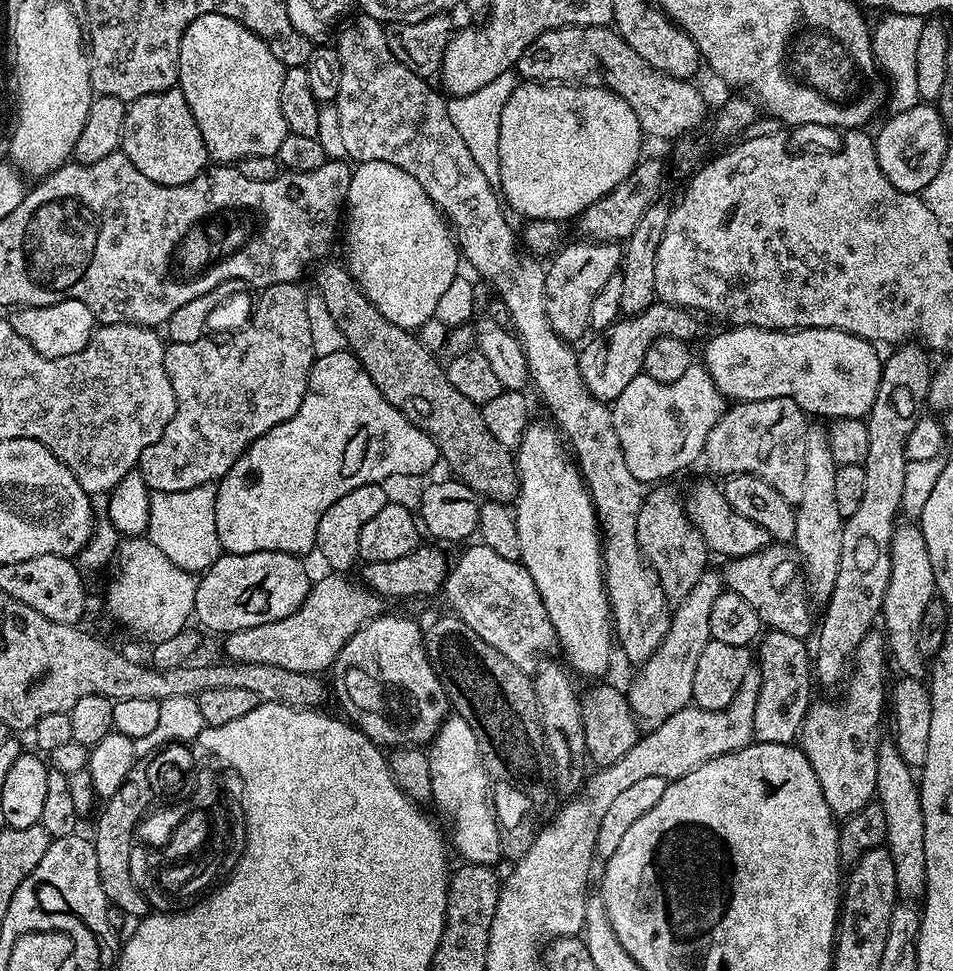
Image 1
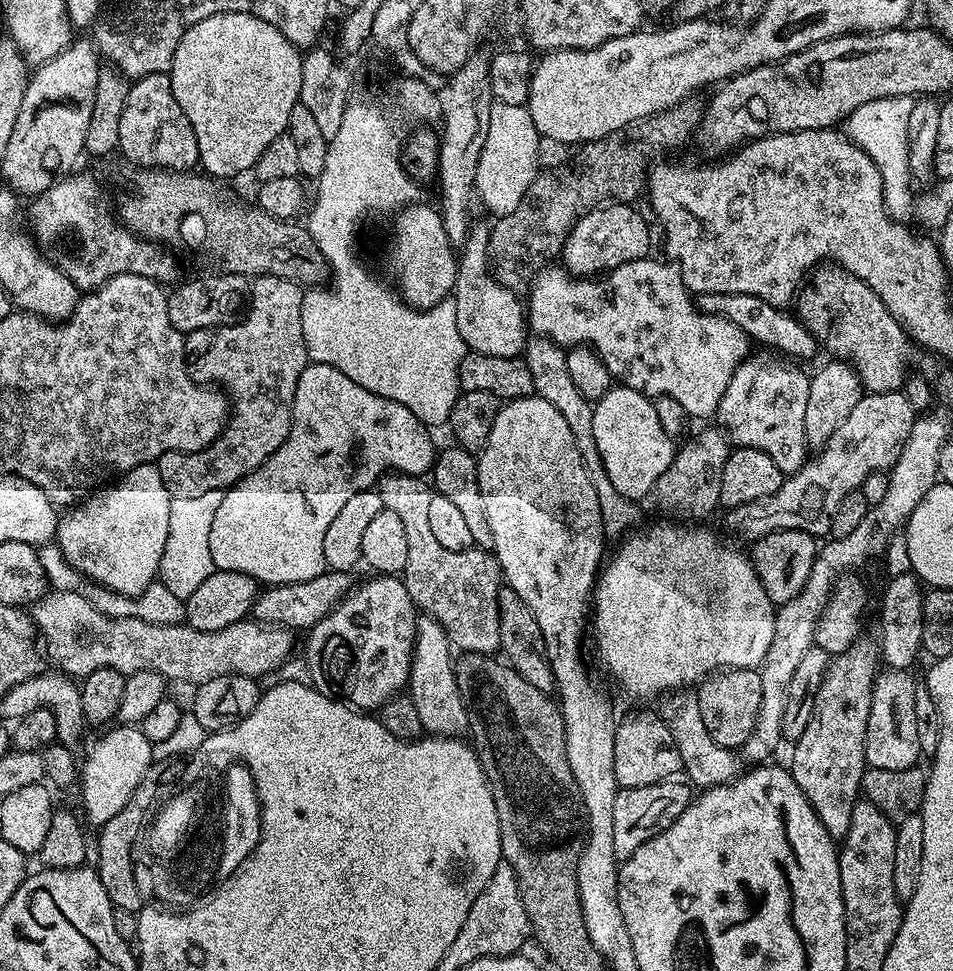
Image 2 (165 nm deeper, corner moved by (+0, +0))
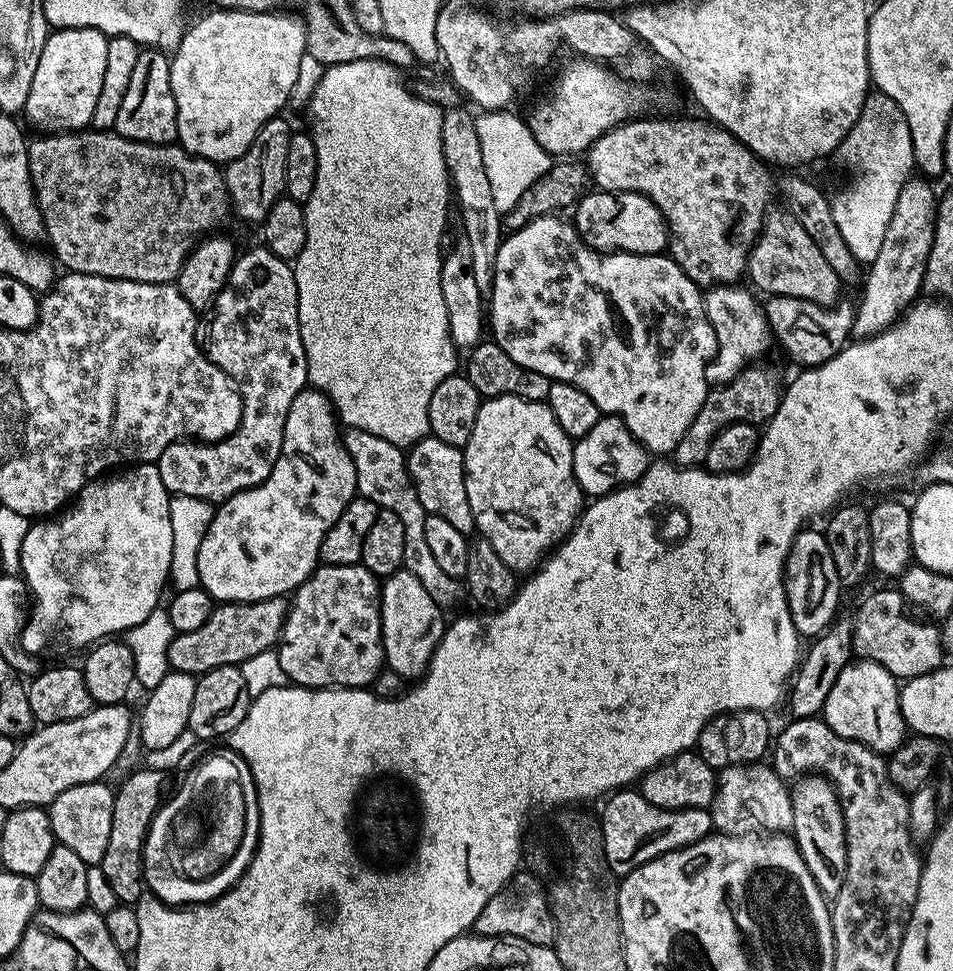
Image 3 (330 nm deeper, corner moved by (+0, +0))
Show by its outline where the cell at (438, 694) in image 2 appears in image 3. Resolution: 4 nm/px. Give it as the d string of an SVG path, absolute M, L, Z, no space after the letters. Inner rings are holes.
M401 570L392 576L383 577L380 586L380 621L384 662L405 681L415 681L428 669L430 658L446 627L446 620L440 615L440 605L430 598L430 594L426 594L422 582L418 582L414 574Z

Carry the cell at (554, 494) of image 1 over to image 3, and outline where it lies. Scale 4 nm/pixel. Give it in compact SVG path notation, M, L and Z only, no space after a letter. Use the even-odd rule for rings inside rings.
M494 396L481 403L478 418L474 418L470 442L462 449L466 498L470 498L476 532L494 546L498 558L517 574L528 574L539 568L552 549L572 533L585 507L586 497L572 469L573 443L573 437L558 426L558 418L554 418L547 403L539 400Z

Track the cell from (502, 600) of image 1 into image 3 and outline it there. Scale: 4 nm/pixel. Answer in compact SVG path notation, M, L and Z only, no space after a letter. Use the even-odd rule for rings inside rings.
M345 427L342 439L346 450L352 456L354 462L354 474L356 475L356 490L359 495L365 496L377 506L398 514L402 522L402 530L406 530L406 550L404 551L403 571L414 574L418 582L422 582L426 594L434 598L434 602L441 609L452 608L466 592L465 585L459 579L450 574L445 574L434 562L434 554L430 554L430 546L426 546L426 534L424 533L424 507L416 503L416 491L412 485L412 479L408 473L408 461L403 447L394 442L386 442L386 438L378 438L378 434L369 434L366 430Z

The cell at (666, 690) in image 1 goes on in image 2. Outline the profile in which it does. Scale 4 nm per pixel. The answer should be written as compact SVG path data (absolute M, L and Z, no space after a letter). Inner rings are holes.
M903 391L861 395L858 406L850 410L842 426L830 434L823 448L813 455L816 456L813 460L812 457L805 459L804 465L785 478L774 494L727 509L723 513L725 526L732 532L741 532L748 542L782 530L798 530L817 538L827 537L842 498L863 489L870 474L891 469L896 463L917 415Z

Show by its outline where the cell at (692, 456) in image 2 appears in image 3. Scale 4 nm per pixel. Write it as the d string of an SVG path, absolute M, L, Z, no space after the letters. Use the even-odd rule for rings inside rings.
M749 366L734 377L730 382L718 384L707 389L702 410L694 414L694 422L686 426L678 446L670 456L681 468L695 468L703 465L706 450L710 450L710 442L730 424L763 425L778 410L782 395L782 384L776 381L772 372L760 366Z

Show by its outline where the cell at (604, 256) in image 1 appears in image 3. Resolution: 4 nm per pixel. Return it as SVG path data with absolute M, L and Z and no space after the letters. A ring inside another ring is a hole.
M588 190L581 195L574 205L574 223L582 242L596 252L629 252L639 256L658 256L668 247L668 227L662 218L662 210L637 192L602 192Z

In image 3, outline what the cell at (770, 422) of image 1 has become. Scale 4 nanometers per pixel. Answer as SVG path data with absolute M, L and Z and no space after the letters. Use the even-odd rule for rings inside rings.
M717 284L704 292L704 313L714 326L716 353L704 367L704 379L709 385L725 384L739 372L749 367L773 343L774 337L768 326L761 301L756 301L746 289L736 284Z

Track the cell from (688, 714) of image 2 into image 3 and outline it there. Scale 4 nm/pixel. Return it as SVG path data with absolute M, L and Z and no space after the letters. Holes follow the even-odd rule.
M764 762L732 764L719 769L716 797L710 811L713 829L720 834L784 834L794 822L789 785Z

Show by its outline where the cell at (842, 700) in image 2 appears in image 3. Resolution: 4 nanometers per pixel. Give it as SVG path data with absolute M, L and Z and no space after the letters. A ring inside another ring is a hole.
M804 774L791 785L790 791L794 806L794 822L790 835L796 841L796 848L806 862L806 870L814 874L818 890L822 890L826 898L835 898L842 890L848 861L846 822L836 788L823 775Z

